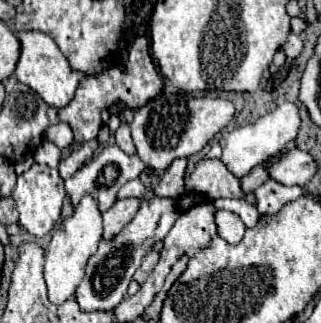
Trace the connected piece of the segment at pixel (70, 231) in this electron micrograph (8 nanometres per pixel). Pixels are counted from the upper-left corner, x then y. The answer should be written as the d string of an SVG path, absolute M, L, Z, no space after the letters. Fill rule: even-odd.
M85 194L75 206L73 214L65 218L61 226L53 232L53 238L45 250L45 282L49 288L49 300L53 304L63 304L67 298L75 294L79 282L83 280L83 270L87 266L87 260L97 250L101 234L103 234L103 222L99 212L99 202L95 202L95 196Z

